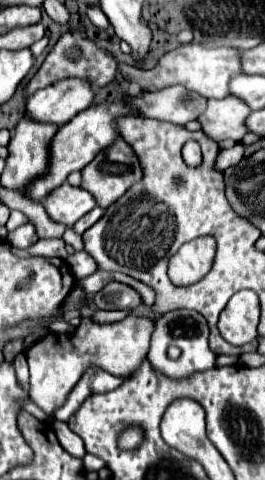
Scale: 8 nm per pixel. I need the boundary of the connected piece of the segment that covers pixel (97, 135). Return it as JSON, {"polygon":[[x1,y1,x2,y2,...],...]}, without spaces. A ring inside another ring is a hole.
{"polygon":[[117,100,113,104,105,102,101,106,91,106,83,112,79,112,73,120,69,120,69,124,63,124,49,142,49,168,47,168,47,172,43,176,37,176,35,180,31,180,25,186,23,194,35,202,41,202,51,190,55,190,61,182,65,182,71,172,83,170,83,166,87,166,93,160,93,156,97,152,101,152,101,148,107,148,109,144,113,144,113,140,119,138,117,128,115,128,115,116,119,116,119,114,137,116,135,112,131,112,123,106,123,100]]}

